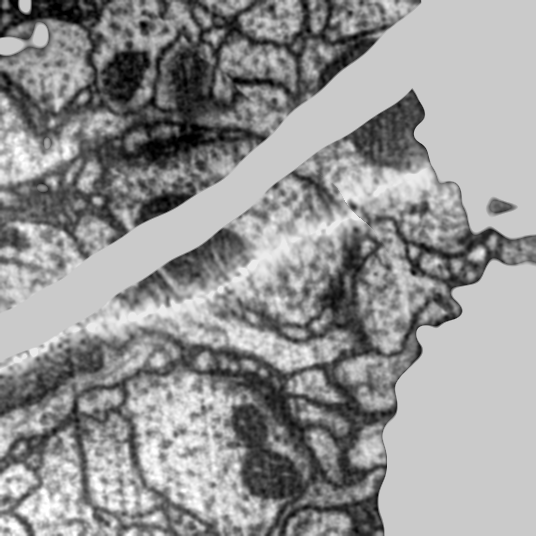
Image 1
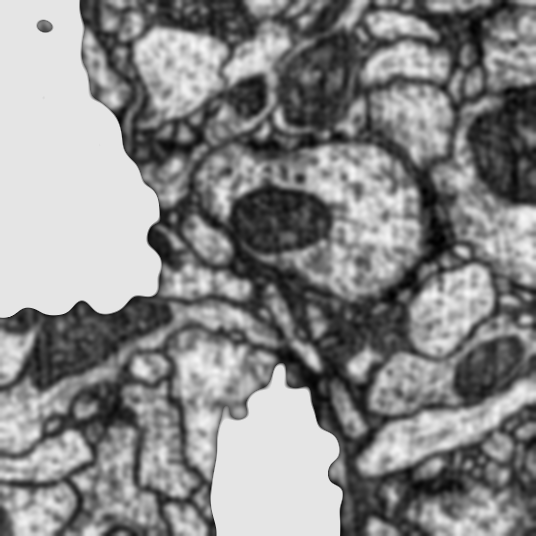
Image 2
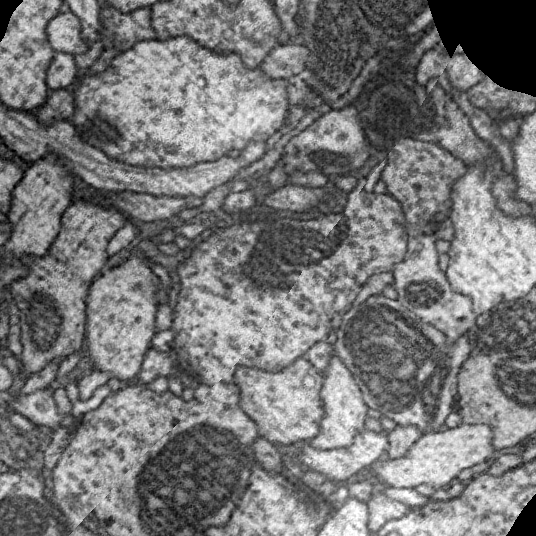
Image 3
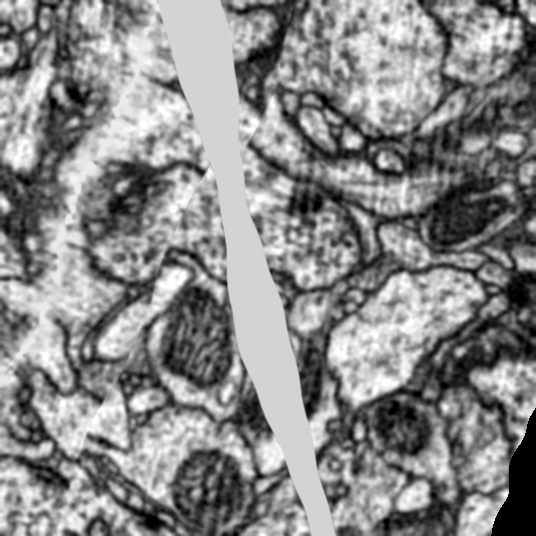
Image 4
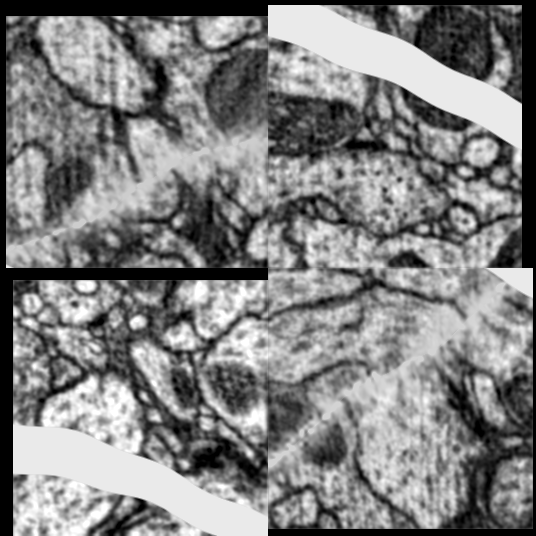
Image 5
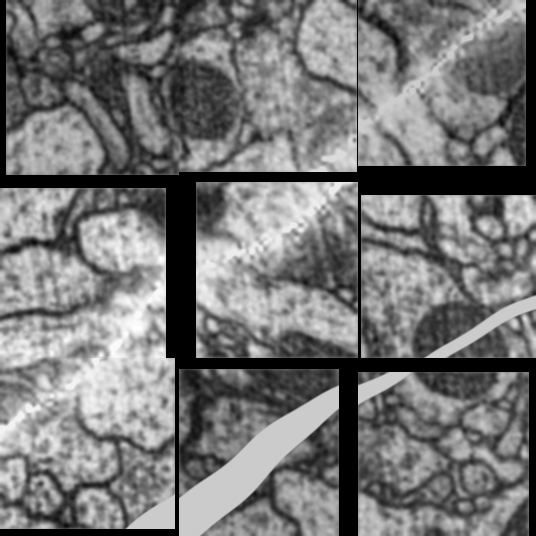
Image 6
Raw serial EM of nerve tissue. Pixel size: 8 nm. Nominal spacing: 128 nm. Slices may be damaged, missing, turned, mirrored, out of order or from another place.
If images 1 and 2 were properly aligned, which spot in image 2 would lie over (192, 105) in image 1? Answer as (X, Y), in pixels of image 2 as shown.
(321, 107)

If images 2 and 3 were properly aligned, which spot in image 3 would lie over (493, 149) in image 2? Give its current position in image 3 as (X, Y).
(226, 448)

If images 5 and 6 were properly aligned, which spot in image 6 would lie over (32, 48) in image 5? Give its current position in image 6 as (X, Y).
(280, 35)

